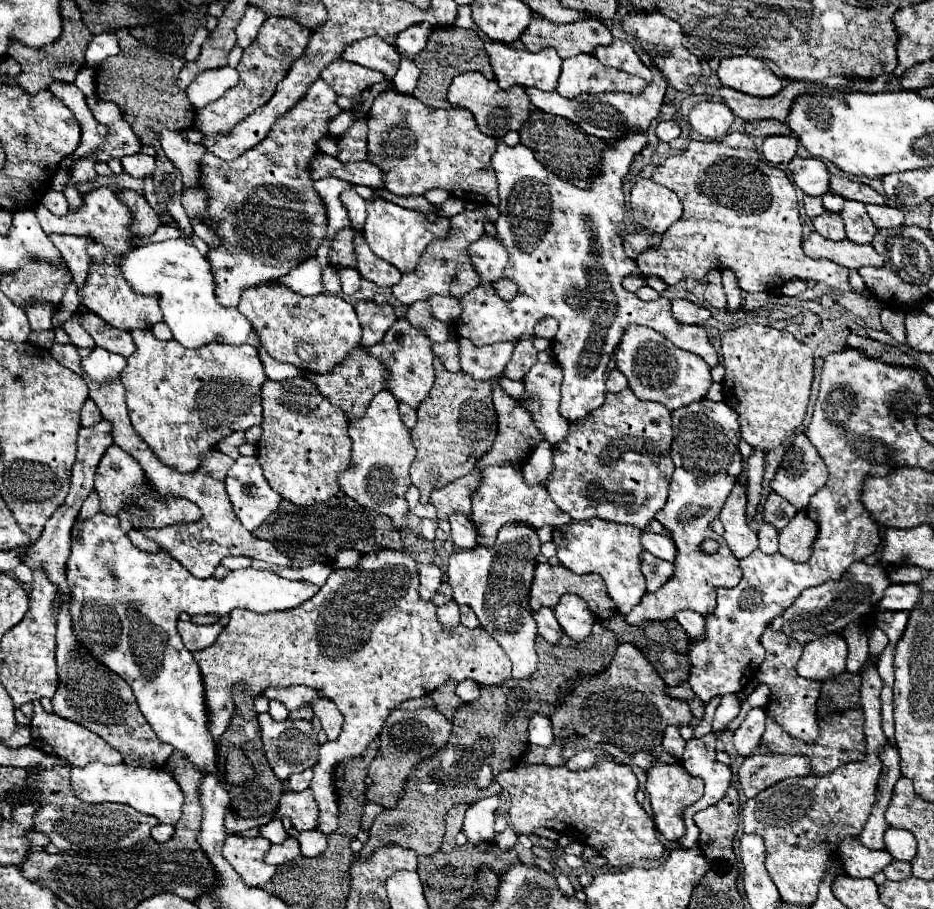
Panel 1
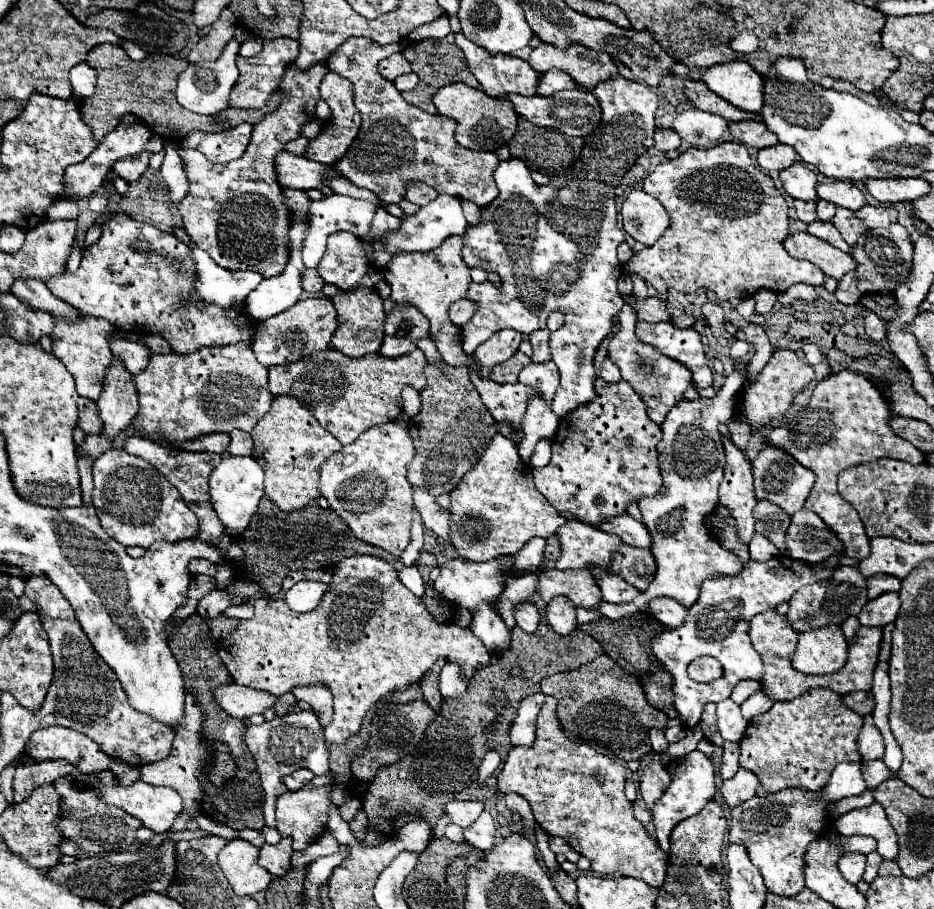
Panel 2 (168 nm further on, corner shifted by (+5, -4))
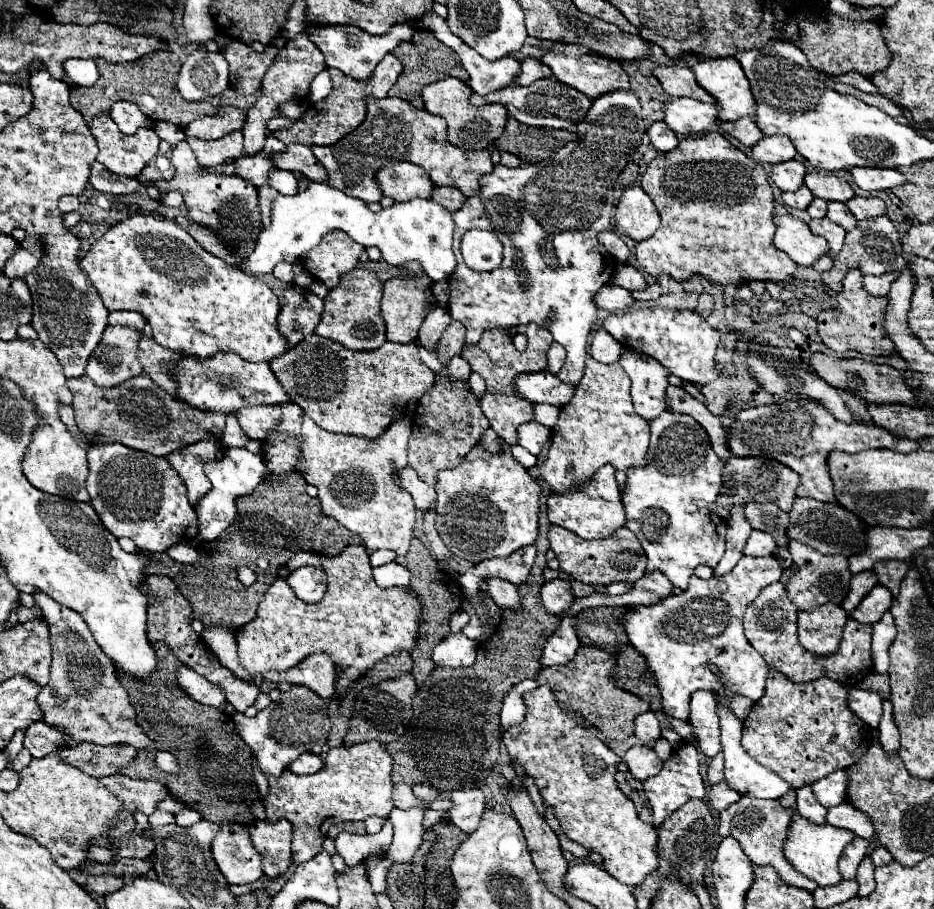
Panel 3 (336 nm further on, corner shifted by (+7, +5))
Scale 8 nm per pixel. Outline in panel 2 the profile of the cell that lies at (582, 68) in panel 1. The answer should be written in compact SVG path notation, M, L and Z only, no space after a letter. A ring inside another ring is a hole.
M552 69L538 79L538 95L544 95L544 97L554 95L556 91L574 89L574 87L576 87L576 83L572 81L572 77L566 75L564 71L558 71L558 69Z

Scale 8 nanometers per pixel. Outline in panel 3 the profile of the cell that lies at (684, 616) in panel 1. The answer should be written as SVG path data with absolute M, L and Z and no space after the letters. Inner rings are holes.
M652 572L648 576L642 576L638 582L634 582L634 588L620 596L608 596L604 600L604 606L650 606L658 604L664 598L674 594L672 582L660 574Z

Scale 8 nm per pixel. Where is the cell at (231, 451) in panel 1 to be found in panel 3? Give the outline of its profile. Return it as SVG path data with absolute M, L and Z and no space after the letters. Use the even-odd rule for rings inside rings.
M140 374L126 384L120 384L112 390L98 388L88 376L70 378L68 386L74 394L74 416L82 434L90 444L120 442L134 450L150 452L154 456L168 456L174 450L180 450L188 444L200 440L220 440L226 424L224 414L208 414L192 410L188 404L176 400L164 388L156 386L148 374Z

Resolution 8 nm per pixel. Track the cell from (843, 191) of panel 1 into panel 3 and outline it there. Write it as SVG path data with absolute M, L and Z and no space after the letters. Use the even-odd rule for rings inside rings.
M808 172L804 178L804 184L810 188L810 192L818 198L824 200L838 200L838 202L848 202L854 196L852 186L834 174L818 174L818 172Z

